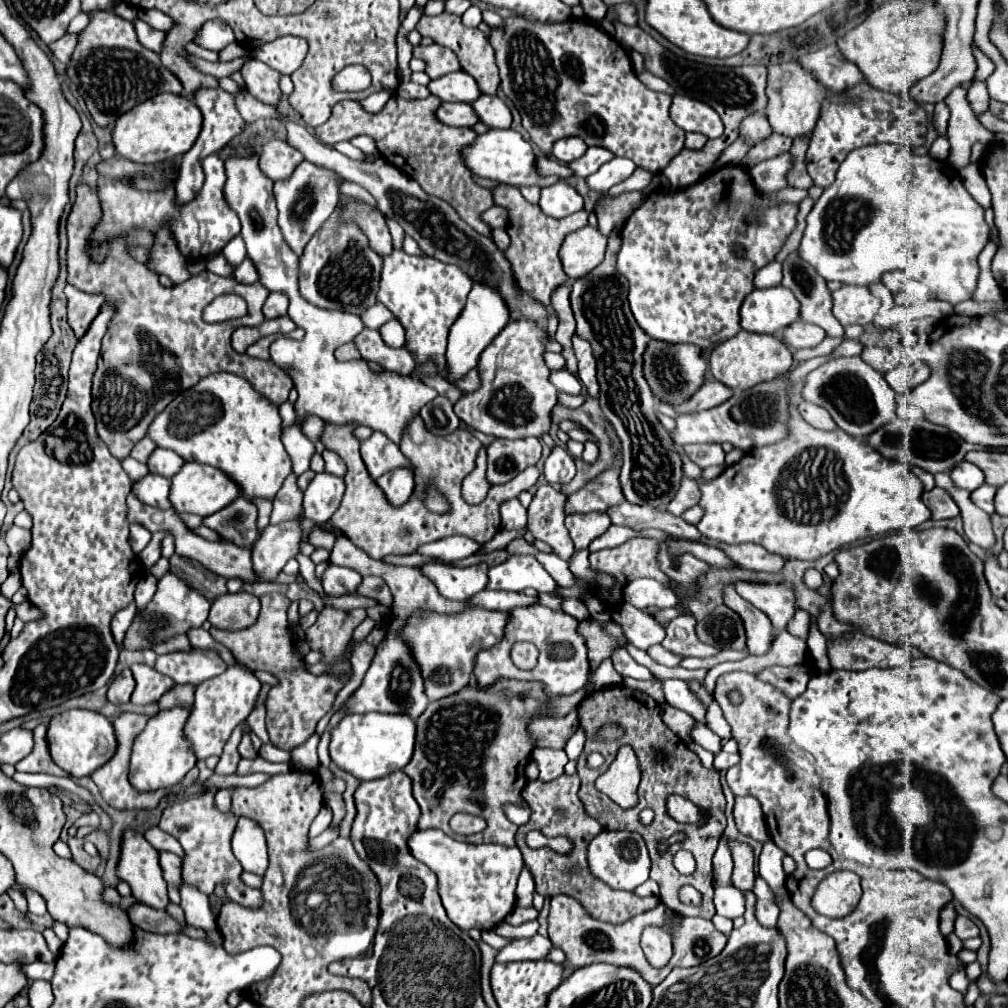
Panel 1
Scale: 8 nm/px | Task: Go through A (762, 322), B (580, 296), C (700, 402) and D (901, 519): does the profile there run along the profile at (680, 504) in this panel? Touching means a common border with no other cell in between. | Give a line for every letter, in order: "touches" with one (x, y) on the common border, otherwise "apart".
A: apart
B: touches (675, 495)
C: apart
D: touches (697, 487)

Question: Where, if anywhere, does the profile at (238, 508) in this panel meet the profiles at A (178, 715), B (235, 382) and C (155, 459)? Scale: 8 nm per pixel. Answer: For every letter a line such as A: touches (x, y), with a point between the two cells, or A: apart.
A: apart
B: touches (247, 499)
C: apart

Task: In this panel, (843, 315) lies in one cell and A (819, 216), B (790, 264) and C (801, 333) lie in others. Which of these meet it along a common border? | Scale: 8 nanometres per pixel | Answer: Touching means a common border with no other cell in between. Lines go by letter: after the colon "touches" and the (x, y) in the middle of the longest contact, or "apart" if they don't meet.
A: touches (855, 284)
B: touches (832, 312)
C: apart

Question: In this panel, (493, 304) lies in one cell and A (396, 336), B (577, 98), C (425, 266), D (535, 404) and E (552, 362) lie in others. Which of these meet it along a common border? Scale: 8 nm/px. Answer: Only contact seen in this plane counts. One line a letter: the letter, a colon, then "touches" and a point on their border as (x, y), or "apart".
A: apart
B: apart
C: touches (450, 328)
D: touches (491, 341)
E: apart

